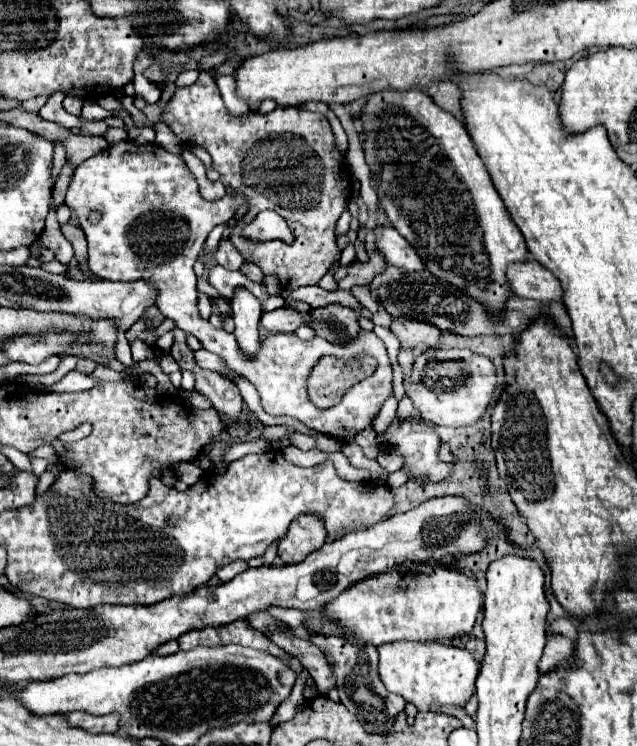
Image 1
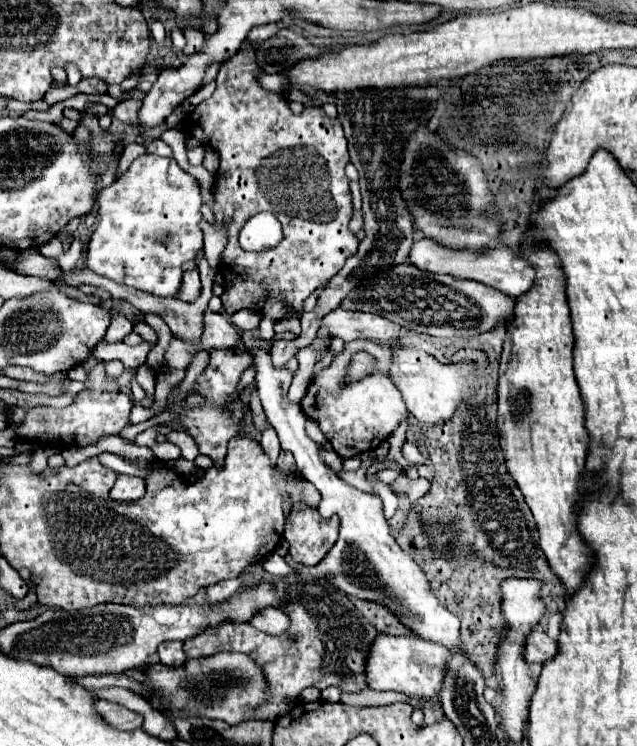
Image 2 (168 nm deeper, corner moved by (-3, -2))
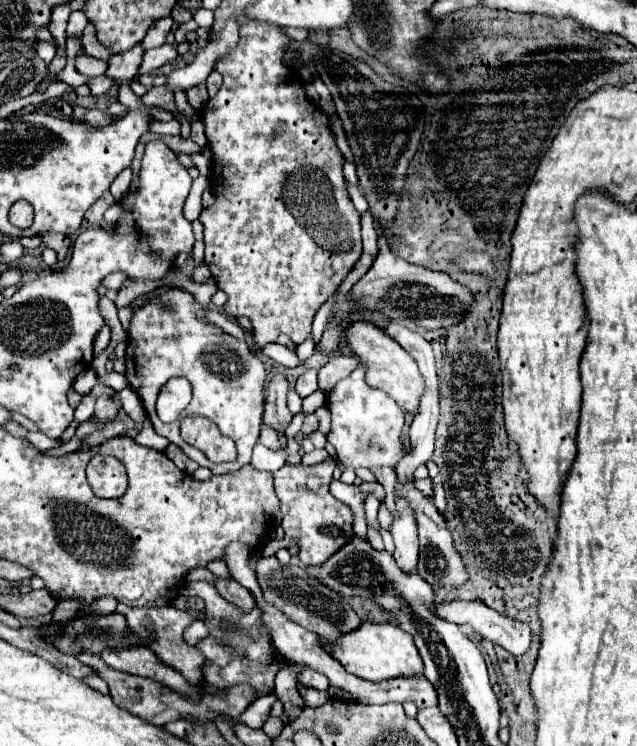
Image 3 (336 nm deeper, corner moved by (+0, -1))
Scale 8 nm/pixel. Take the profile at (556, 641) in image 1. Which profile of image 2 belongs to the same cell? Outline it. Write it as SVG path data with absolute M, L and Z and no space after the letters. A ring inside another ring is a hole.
M538 626L526 642L526 662L530 664L546 664L550 658L554 658L558 654L558 642L550 640L546 636L546 632L542 630L542 626Z

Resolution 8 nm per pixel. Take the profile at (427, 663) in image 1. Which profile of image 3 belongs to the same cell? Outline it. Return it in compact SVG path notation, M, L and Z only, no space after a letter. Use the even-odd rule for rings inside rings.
M365 621L359 625L359 629L347 633L347 637L339 637L335 645L327 645L327 641L319 639L319 645L331 653L345 669L347 673L353 673L367 681L383 681L391 677L409 677L423 673L423 661L419 657L419 651L411 639L409 633L399 629L399 625L393 623L371 623Z

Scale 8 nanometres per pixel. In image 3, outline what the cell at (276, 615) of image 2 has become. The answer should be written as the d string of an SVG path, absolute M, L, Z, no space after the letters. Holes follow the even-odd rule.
M217 577L215 587L217 587L219 595L223 599L227 599L229 603L233 603L233 605L237 605L241 609L253 609L255 607L255 599L251 597L251 593L245 587L241 587L237 581Z

